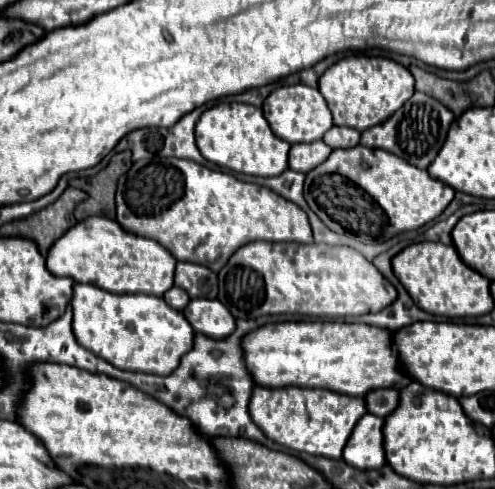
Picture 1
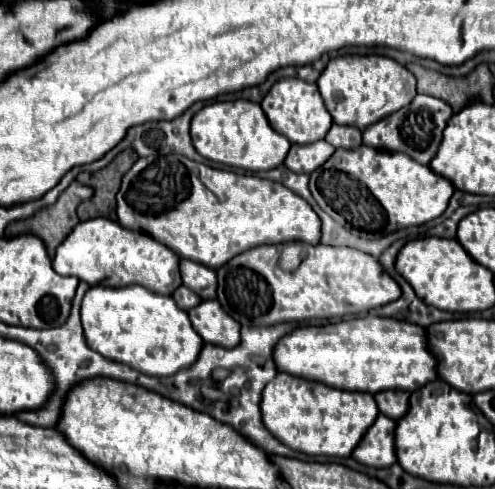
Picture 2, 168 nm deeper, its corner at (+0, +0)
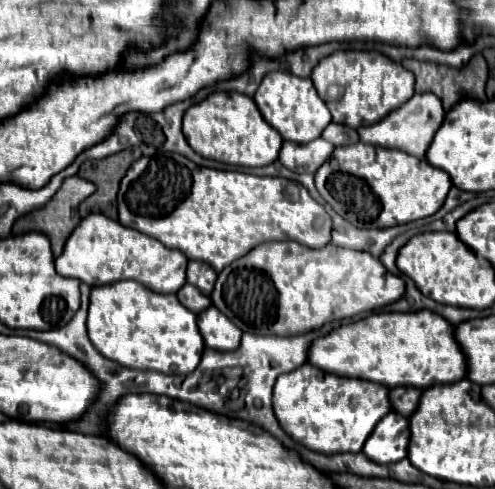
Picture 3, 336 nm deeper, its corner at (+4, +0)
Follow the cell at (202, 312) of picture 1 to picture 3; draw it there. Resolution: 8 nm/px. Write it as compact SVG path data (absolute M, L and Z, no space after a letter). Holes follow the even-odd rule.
M210 306L198 314L198 328L202 332L204 344L214 350L236 350L240 346L242 330L226 320L218 308Z

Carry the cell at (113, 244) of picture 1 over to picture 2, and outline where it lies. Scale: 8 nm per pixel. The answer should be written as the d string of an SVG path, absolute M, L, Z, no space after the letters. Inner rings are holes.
M92 218L80 222L68 238L58 246L54 258L54 270L64 276L76 276L90 286L122 288L130 284L142 284L158 294L172 294L180 284L180 256L168 246L160 244L152 236L128 230L108 218Z

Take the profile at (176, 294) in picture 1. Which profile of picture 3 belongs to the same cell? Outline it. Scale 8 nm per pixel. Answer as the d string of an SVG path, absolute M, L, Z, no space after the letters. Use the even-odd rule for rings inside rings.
M184 284L184 288L182 290L178 290L178 300L188 308L188 310L192 310L194 314L198 314L198 312L202 312L204 308L208 308L212 302L210 302L210 298L208 296L204 296L198 288L194 288L192 284Z

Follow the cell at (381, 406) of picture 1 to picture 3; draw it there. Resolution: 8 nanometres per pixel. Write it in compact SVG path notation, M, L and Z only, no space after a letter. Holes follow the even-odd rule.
M398 386L398 388L390 390L390 406L400 416L410 416L418 404L420 394L422 394L422 390L418 390L418 388Z

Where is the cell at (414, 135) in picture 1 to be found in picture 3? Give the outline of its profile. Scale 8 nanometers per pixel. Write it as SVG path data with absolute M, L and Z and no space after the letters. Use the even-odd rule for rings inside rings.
M426 92L426 94L414 94L406 104L402 104L400 108L390 112L380 122L376 122L372 126L362 126L358 130L358 134L360 134L360 142L364 142L364 144L382 146L382 148L396 148L406 154L418 156L422 160L426 156L426 150L428 150L436 130L442 124L442 120L444 120L444 108L442 108L440 98Z

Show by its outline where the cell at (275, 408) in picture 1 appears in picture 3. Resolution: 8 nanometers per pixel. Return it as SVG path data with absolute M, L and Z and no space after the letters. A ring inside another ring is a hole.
M302 364L294 372L278 376L272 406L288 436L320 454L360 452L374 426L390 412L386 386L326 374L310 364Z

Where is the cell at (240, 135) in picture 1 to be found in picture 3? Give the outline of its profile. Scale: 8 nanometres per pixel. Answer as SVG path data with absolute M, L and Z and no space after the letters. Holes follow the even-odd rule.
M216 92L204 102L188 108L182 122L184 136L194 152L204 158L236 164L236 166L266 166L278 158L282 136L266 124L252 98L238 92Z

